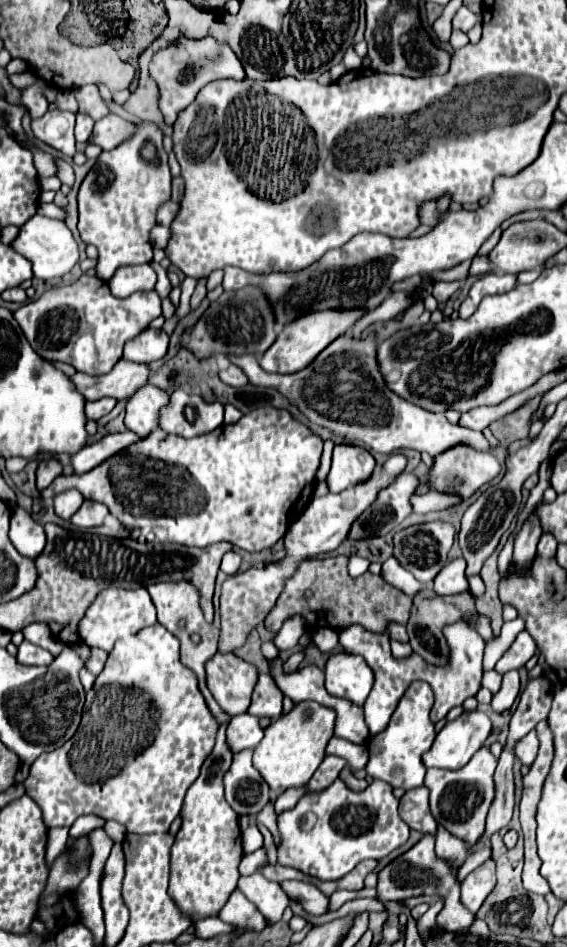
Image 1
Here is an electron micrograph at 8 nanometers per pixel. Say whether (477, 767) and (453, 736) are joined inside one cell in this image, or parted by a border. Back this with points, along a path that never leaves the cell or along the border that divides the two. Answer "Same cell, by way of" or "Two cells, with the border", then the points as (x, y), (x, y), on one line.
Two cells, with the border (427, 769), (457, 770), (463, 768), (470, 762), (472, 756), (485, 745)

